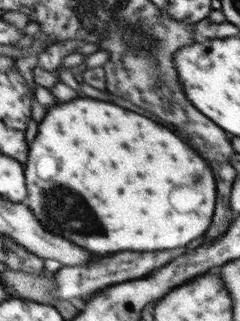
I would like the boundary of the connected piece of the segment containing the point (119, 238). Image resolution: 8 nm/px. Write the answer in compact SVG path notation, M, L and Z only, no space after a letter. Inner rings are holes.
M73 99L61 103L47 111L38 128L24 165L28 191L26 206L51 233L67 239L73 235L85 235L91 241L75 241L79 247L107 255L117 251L185 247L209 229L217 197L213 171L203 157L199 157L173 131L143 115L97 99ZM55 203L59 205L57 211L65 209L77 213L55 213Z

